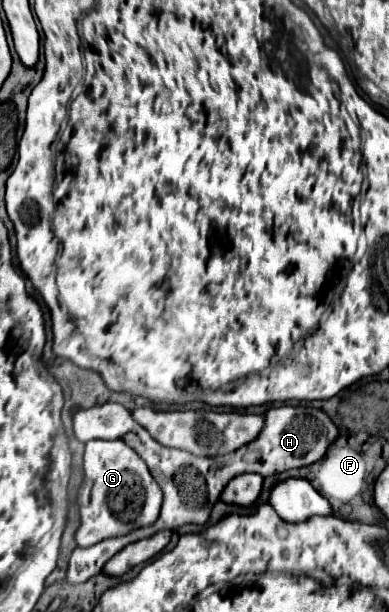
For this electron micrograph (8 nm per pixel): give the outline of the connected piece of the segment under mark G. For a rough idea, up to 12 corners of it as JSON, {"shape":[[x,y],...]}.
{"shape":[[90,440],[82,548],[156,522],[162,490],[122,440]]}

